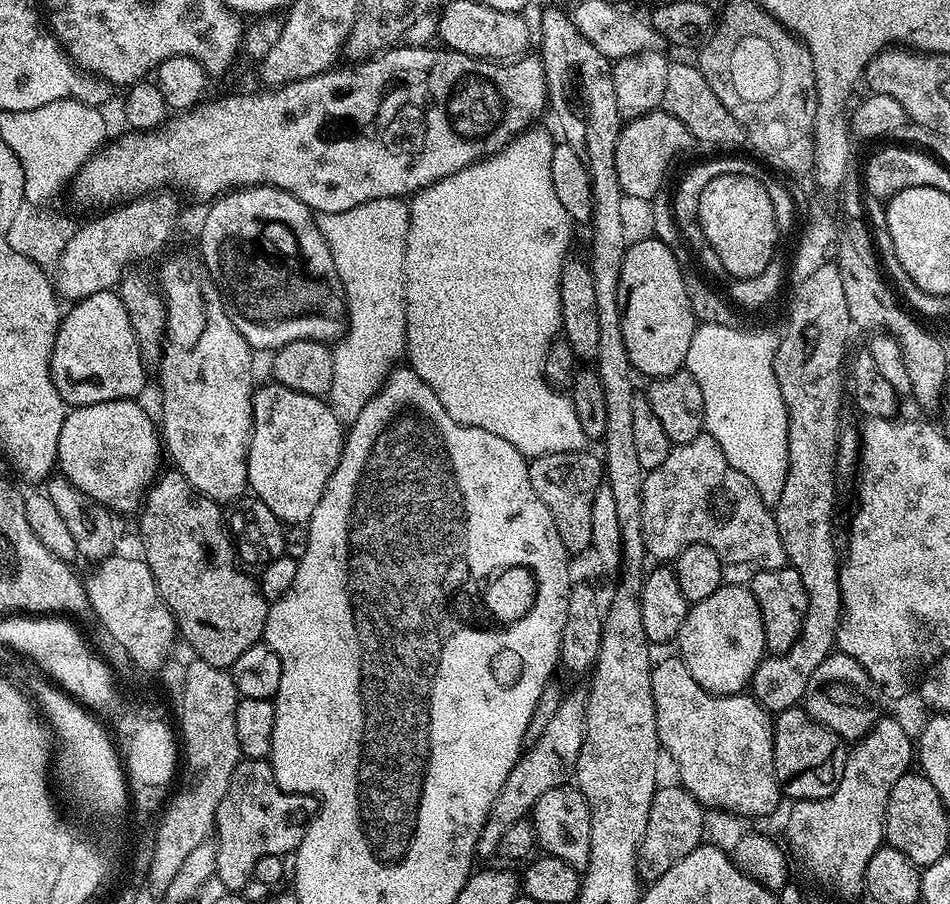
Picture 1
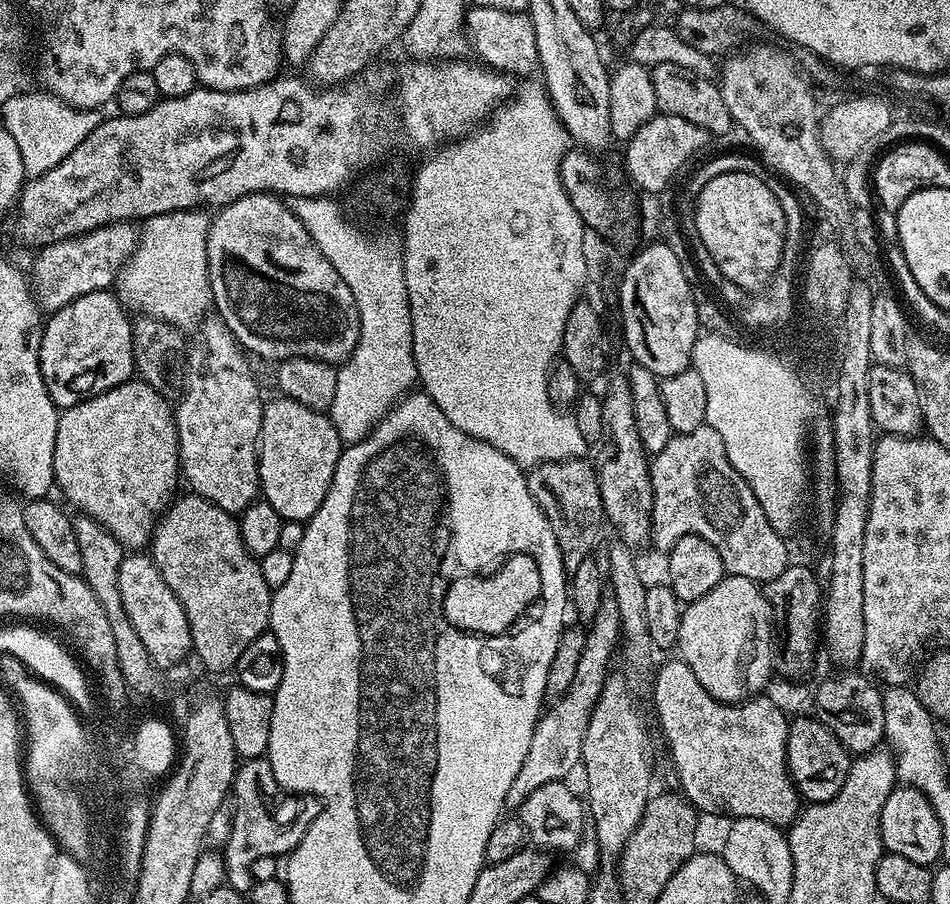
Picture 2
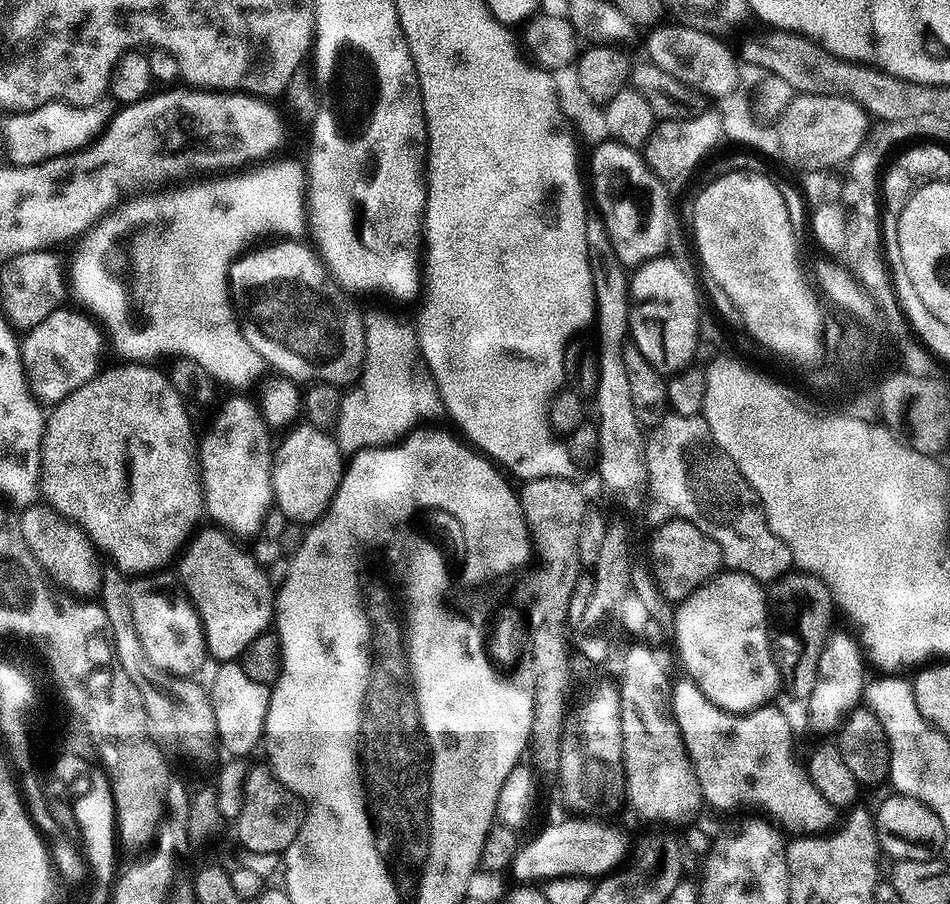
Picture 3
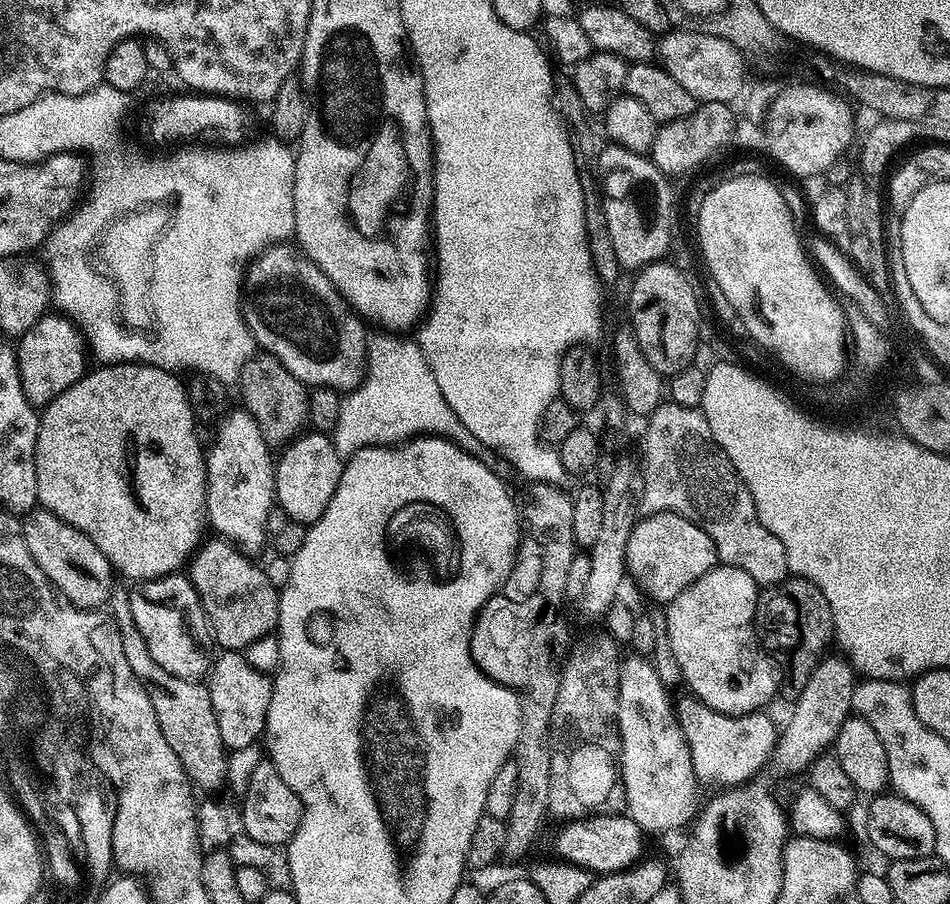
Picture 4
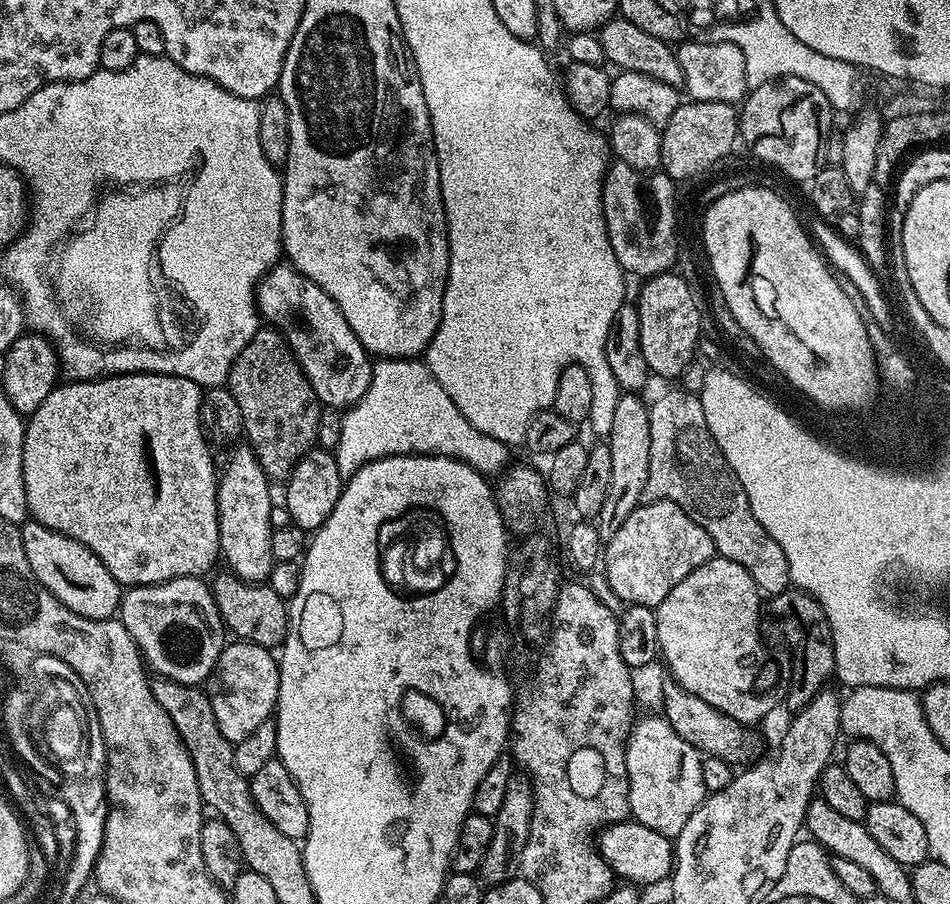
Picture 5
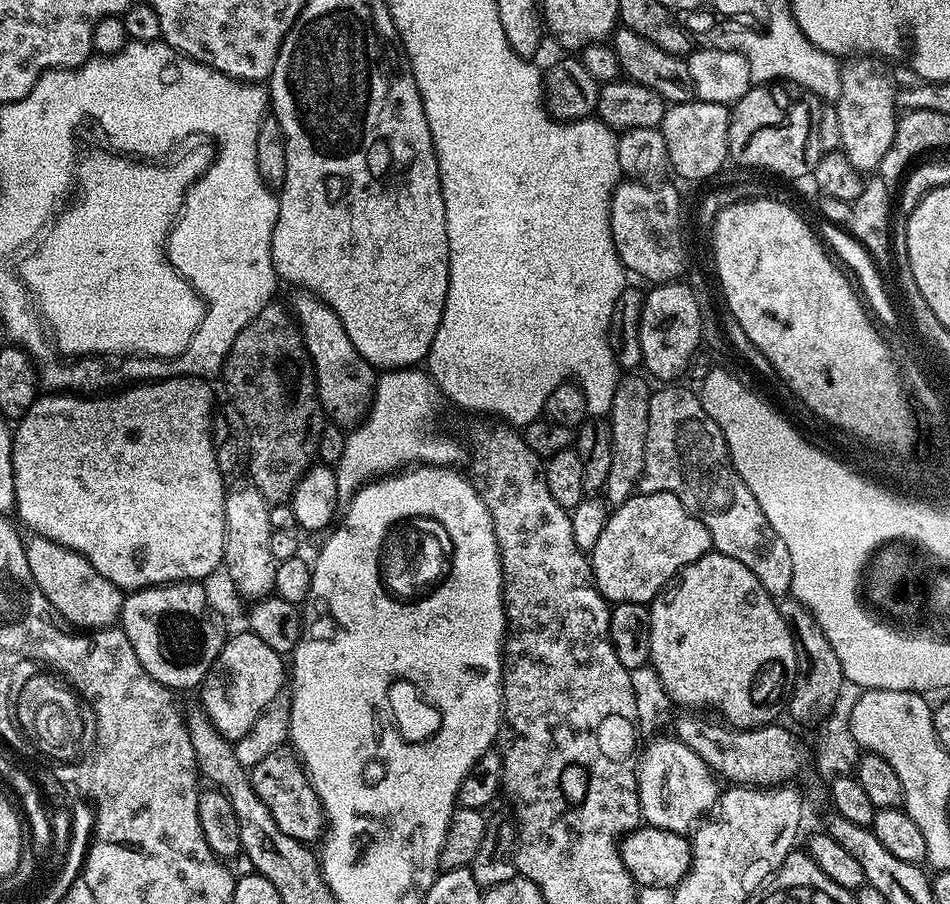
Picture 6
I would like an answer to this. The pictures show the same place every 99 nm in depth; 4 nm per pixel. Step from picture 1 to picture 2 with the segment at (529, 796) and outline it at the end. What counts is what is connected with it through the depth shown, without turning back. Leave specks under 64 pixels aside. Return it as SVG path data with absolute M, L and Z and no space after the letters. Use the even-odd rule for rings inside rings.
M610 594L605 595L600 602L600 608L596 615L591 617L592 629L585 631L582 636L582 647L578 658L578 668L575 671L574 680L570 683L570 688L551 705L552 709L545 711L540 717L534 730L534 738L530 738L530 750L526 750L526 762L522 762L522 770L514 774L514 782L510 782L507 803L519 806L524 799L532 794L536 788L554 781L563 781L568 778L572 771L577 771L581 763L582 742L586 738L586 726L590 726L590 714L594 714L594 706L602 694L606 681L609 679L608 667L612 664L612 655L618 652L618 641L621 639L620 615L616 599Z

